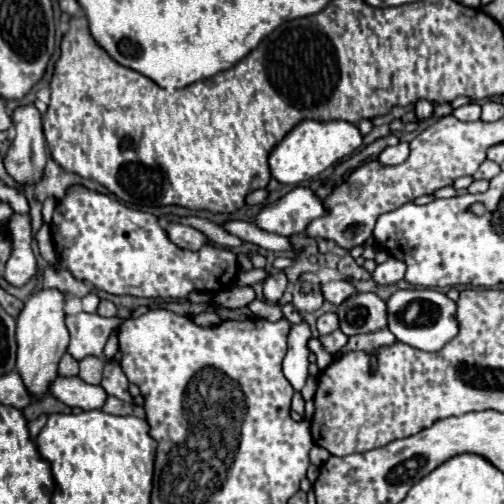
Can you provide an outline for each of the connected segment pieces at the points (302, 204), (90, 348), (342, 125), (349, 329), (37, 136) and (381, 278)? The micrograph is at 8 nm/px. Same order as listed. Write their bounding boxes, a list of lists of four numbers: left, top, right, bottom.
[[256,188,324,236],[66,312,122,360],[270,120,362,186],[336,292,388,336],[4,106,46,186],[372,258,406,284]]

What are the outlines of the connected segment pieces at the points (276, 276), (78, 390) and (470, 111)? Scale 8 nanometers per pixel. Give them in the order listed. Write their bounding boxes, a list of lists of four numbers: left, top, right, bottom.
[[264,272,288,304],[50,376,108,410],[452,102,482,122]]

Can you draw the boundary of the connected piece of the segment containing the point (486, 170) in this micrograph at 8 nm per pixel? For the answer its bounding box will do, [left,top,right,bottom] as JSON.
[474,160,500,180]

